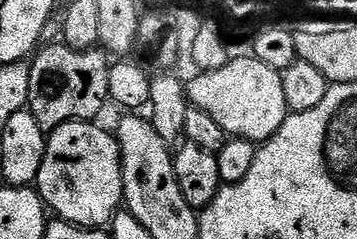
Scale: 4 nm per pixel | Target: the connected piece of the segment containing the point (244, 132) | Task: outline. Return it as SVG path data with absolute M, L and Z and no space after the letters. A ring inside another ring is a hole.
M252 54L235 55L220 70L198 72L186 84L186 98L193 107L204 110L235 140L265 142L271 140L286 121L288 109L284 102L282 74L260 62Z

